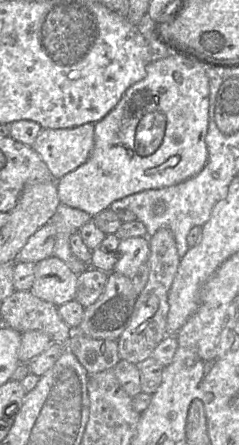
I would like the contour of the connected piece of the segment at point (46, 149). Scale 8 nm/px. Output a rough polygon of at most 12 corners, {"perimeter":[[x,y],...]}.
{"perimeter":[[94,123],[42,129],[31,146],[54,180],[84,164]]}

